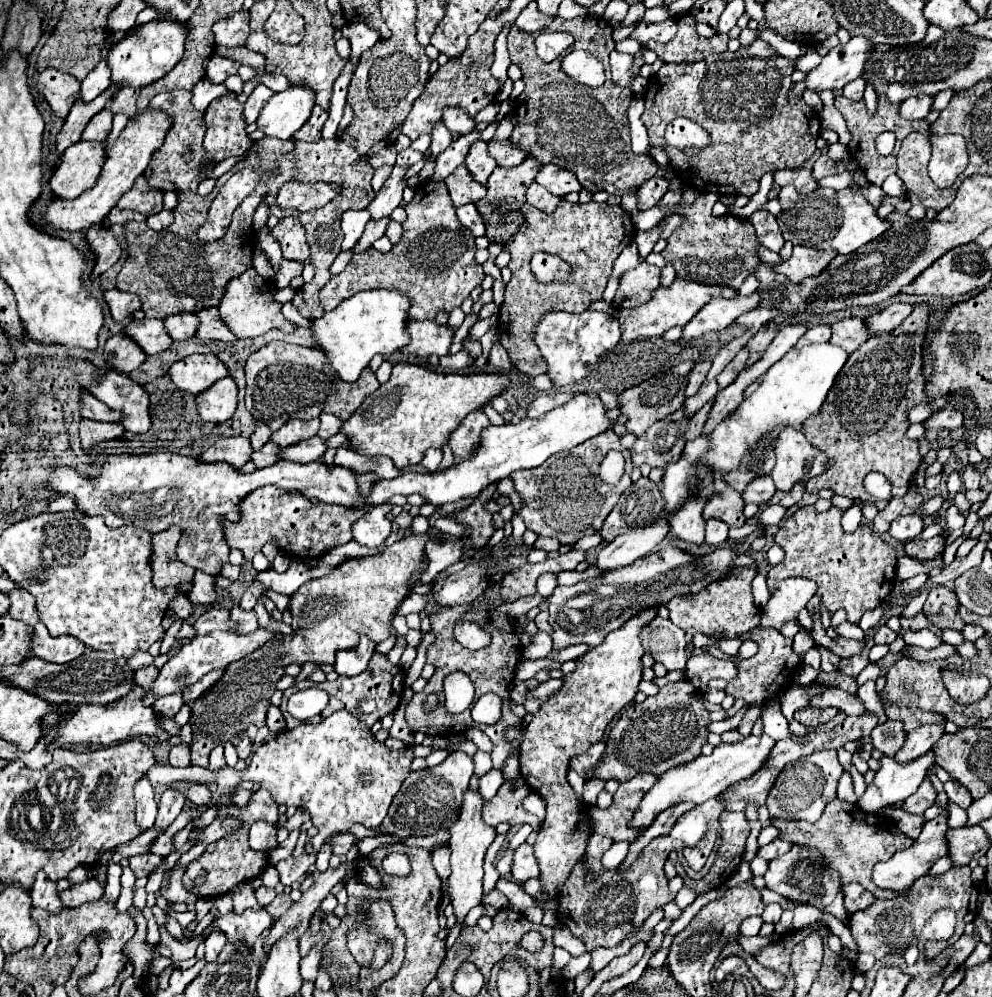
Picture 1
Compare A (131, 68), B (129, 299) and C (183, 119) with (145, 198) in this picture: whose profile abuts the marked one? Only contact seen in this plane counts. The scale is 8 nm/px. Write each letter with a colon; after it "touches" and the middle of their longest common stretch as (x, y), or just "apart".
A: apart
B: apart
C: touches (152, 186)

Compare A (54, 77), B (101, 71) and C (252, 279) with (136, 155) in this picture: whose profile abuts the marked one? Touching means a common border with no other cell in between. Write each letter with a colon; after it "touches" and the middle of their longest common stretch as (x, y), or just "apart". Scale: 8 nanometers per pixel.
A: apart
B: apart
C: apart

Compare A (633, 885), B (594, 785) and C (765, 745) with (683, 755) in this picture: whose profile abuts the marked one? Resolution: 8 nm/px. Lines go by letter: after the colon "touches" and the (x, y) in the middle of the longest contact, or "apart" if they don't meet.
A: apart
B: touches (597, 778)
C: touches (680, 765)

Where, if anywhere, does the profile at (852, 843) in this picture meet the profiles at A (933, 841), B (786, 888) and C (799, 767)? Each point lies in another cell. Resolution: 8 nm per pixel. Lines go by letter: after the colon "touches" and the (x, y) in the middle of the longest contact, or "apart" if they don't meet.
A: touches (885, 860)
B: touches (825, 859)
C: touches (806, 820)

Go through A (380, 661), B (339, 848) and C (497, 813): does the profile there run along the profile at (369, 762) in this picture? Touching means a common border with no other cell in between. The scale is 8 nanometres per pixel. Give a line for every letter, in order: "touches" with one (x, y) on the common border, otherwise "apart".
A: touches (346, 712)
B: touches (336, 833)
C: apart

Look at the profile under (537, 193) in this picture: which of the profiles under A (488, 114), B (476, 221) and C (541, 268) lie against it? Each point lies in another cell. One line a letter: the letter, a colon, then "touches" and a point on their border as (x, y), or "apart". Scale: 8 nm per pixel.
A: apart
B: apart
C: apart

